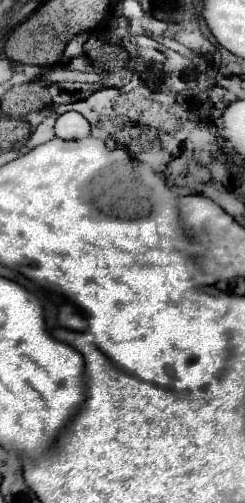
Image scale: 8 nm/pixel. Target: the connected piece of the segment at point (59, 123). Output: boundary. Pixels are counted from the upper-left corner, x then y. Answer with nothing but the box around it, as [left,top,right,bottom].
[54,111,90,139]

